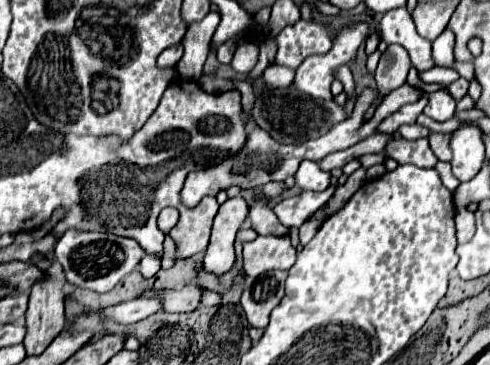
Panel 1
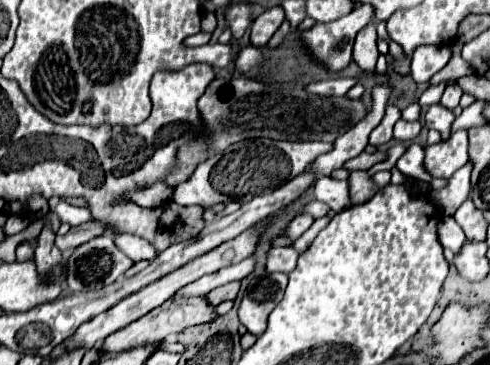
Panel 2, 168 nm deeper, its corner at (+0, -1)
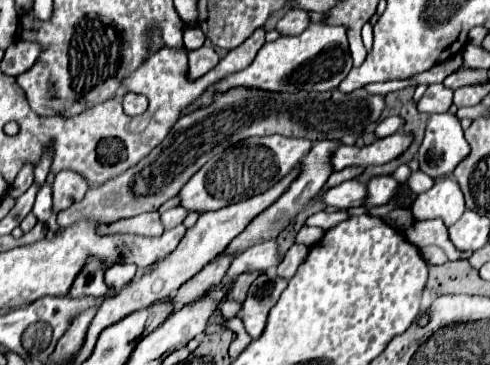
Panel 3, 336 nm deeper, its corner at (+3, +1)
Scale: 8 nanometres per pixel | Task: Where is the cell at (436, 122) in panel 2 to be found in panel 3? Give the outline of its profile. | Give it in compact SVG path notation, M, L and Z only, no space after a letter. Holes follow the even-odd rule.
M452 113L430 115L424 141L418 149L420 169L432 179L454 171L454 167L470 153L468 141L460 127L460 119Z

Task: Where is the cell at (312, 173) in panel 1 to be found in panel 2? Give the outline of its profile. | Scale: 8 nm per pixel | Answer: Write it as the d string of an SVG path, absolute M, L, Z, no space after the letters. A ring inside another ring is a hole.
M321 177L315 183L313 195L315 195L315 199L327 203L335 213L339 213L351 205L351 201L347 199L347 181L337 181L333 177Z

